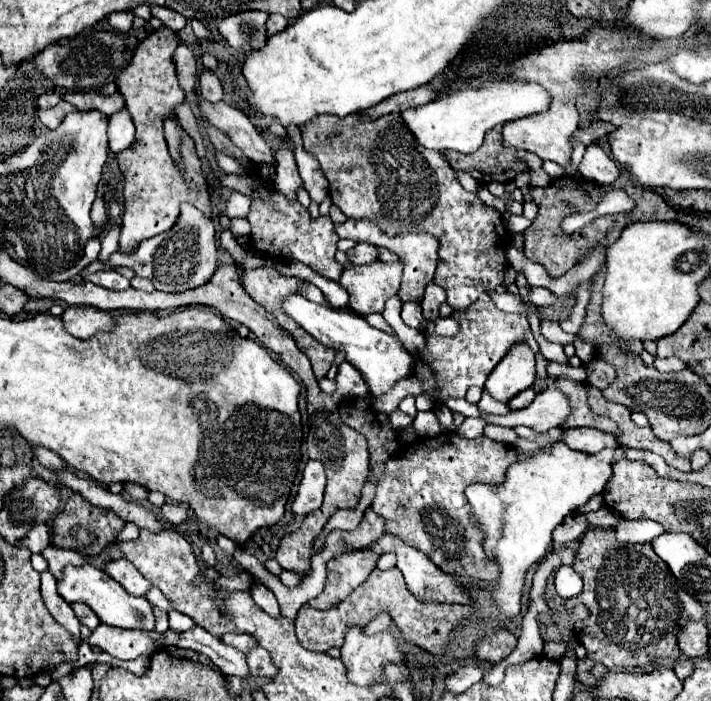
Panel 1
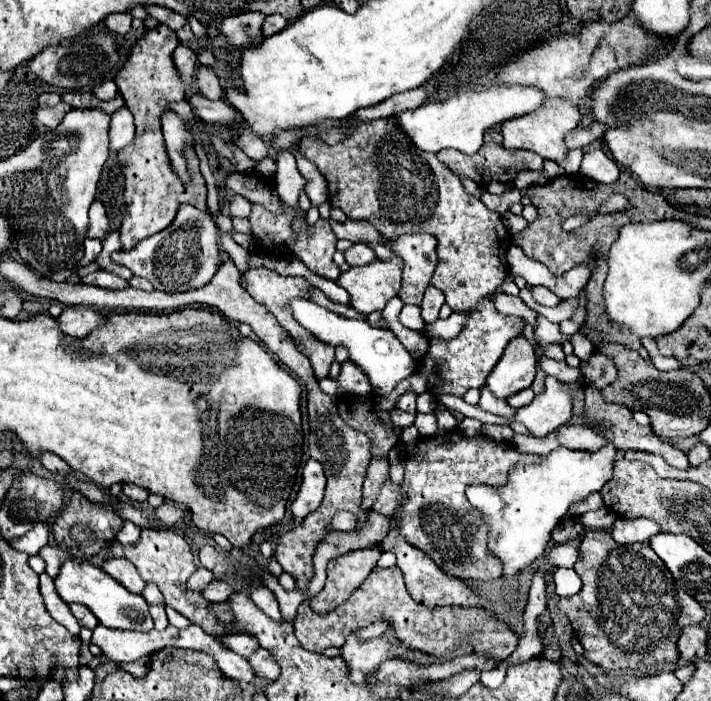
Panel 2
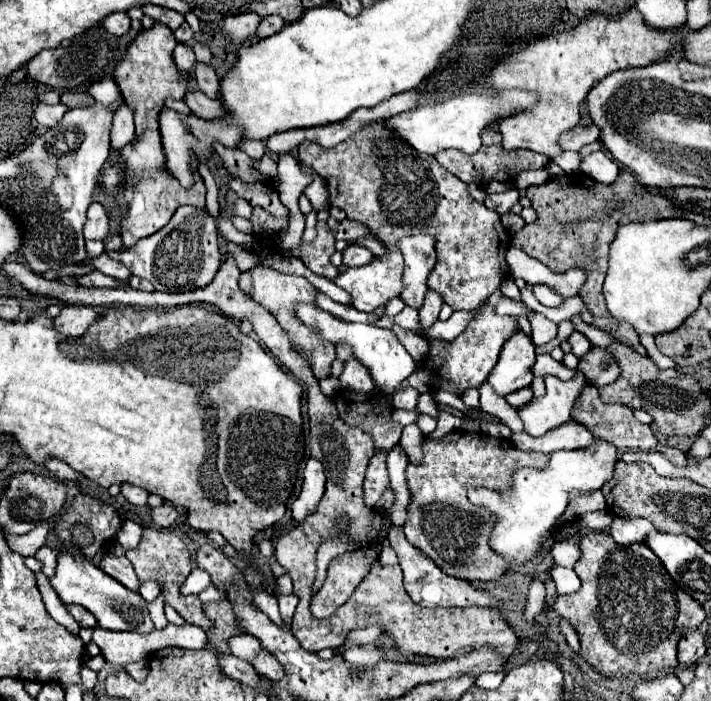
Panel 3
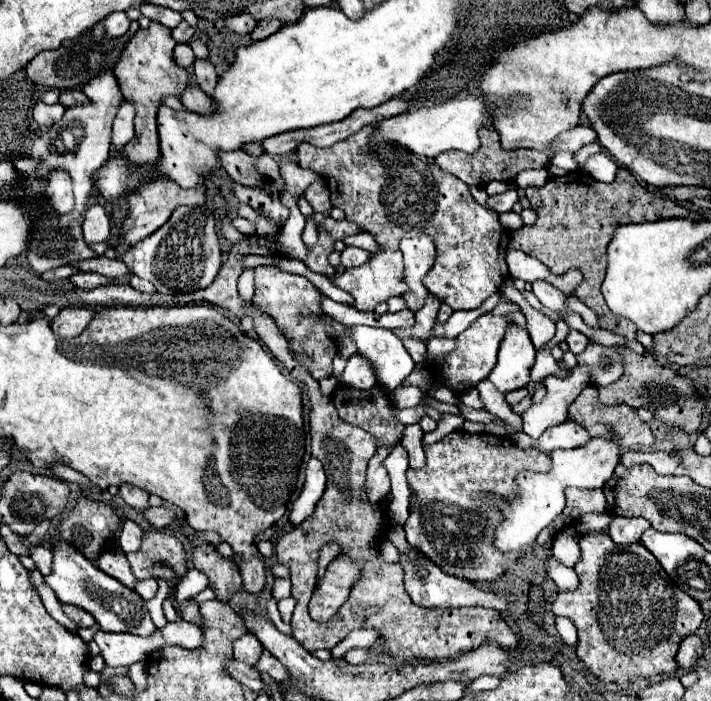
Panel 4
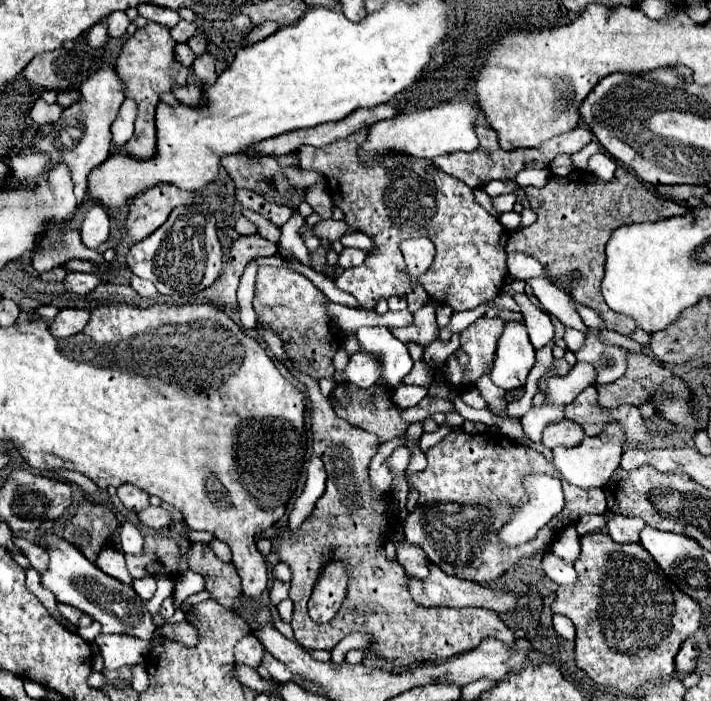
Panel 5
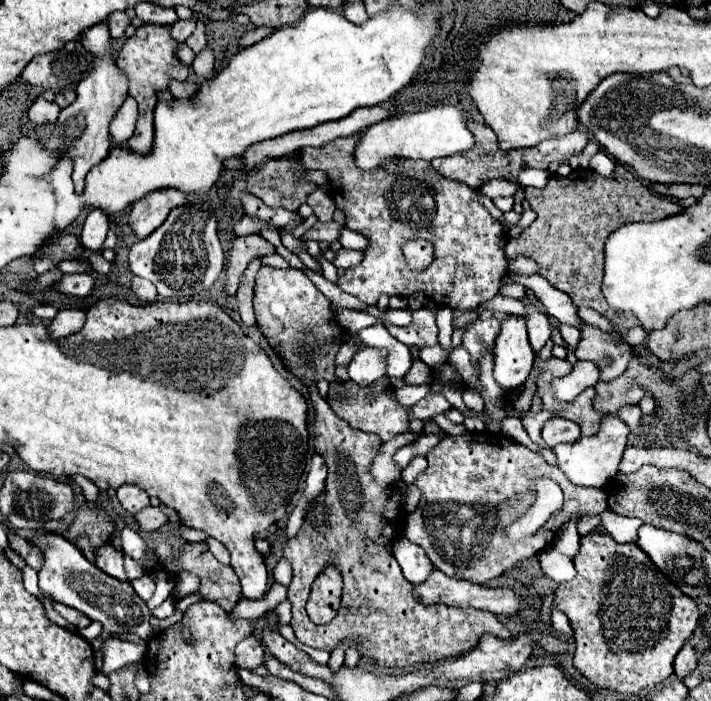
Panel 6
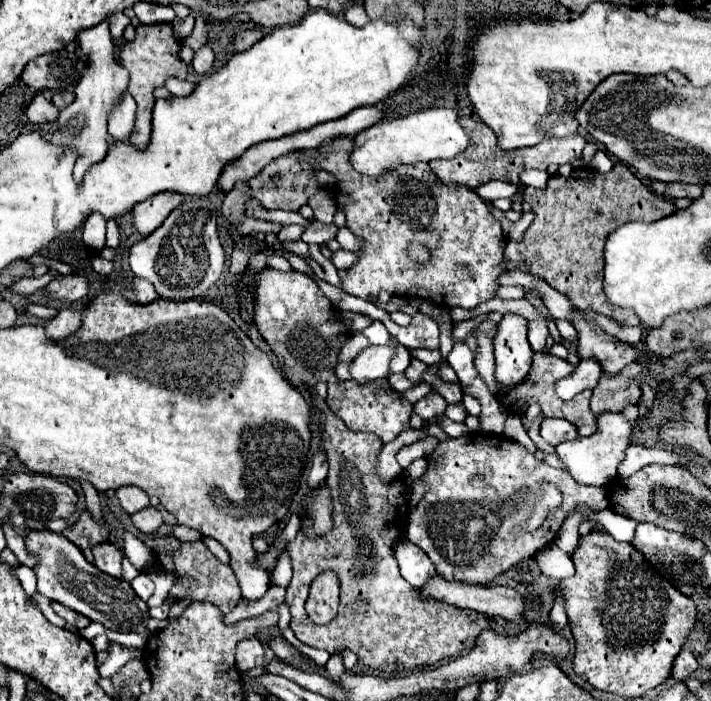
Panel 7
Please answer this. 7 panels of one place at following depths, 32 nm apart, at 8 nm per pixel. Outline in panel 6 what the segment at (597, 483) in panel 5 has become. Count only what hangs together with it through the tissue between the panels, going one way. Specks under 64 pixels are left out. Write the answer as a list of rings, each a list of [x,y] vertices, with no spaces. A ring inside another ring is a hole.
[[[606,414],[604,420],[600,422],[598,434],[594,434],[590,438],[580,438],[572,444],[558,444],[554,448],[560,470],[578,486],[604,488],[614,478],[614,474],[618,472],[618,464],[620,464],[624,448],[628,444],[628,432],[630,430],[628,430],[624,420],[620,420],[616,414],[614,416]]]

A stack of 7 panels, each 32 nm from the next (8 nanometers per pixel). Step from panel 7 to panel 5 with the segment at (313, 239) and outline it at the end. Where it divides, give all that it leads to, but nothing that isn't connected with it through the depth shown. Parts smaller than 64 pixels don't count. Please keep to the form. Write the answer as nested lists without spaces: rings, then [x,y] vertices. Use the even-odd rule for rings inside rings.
[[[328,220],[328,222],[318,222],[314,228],[312,228],[314,236],[320,238],[320,240],[330,240],[330,242],[336,242],[342,238],[344,232],[348,232],[348,224],[344,222],[336,222],[336,220]]]

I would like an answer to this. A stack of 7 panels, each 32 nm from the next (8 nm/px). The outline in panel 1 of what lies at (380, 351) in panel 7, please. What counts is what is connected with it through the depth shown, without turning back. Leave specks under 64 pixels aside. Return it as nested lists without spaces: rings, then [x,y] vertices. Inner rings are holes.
[[[342,362],[338,376],[336,376],[336,392],[332,394],[332,398],[338,402],[342,402],[342,398],[346,396],[366,396],[368,394],[368,384],[364,380],[364,376],[350,364],[350,362]]]

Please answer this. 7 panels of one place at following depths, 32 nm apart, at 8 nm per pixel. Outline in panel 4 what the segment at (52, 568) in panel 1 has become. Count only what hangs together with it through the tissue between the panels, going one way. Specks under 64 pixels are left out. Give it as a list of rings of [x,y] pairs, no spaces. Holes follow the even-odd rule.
[[[32,546],[30,548],[30,558],[34,560],[36,568],[42,574],[48,574],[48,568],[52,564],[52,552],[50,552],[50,548],[46,548],[46,546]]]

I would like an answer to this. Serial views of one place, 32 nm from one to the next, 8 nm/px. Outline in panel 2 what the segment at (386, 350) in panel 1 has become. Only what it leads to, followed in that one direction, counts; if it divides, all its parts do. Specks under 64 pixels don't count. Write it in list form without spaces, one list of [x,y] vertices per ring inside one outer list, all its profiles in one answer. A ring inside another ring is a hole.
[[[300,298],[292,300],[290,310],[294,312],[296,320],[306,330],[316,334],[318,340],[322,340],[326,344],[334,344],[334,346],[338,346],[338,344],[346,346],[350,350],[350,360],[356,362],[366,372],[376,394],[392,392],[400,380],[408,378],[416,370],[416,360],[406,352],[406,348],[392,334],[392,330],[376,328],[376,326],[370,326],[368,322],[362,322],[362,320],[348,320],[344,316],[336,316],[334,312],[328,312],[326,308],[320,308],[318,304],[308,302],[308,300],[300,300]]]

